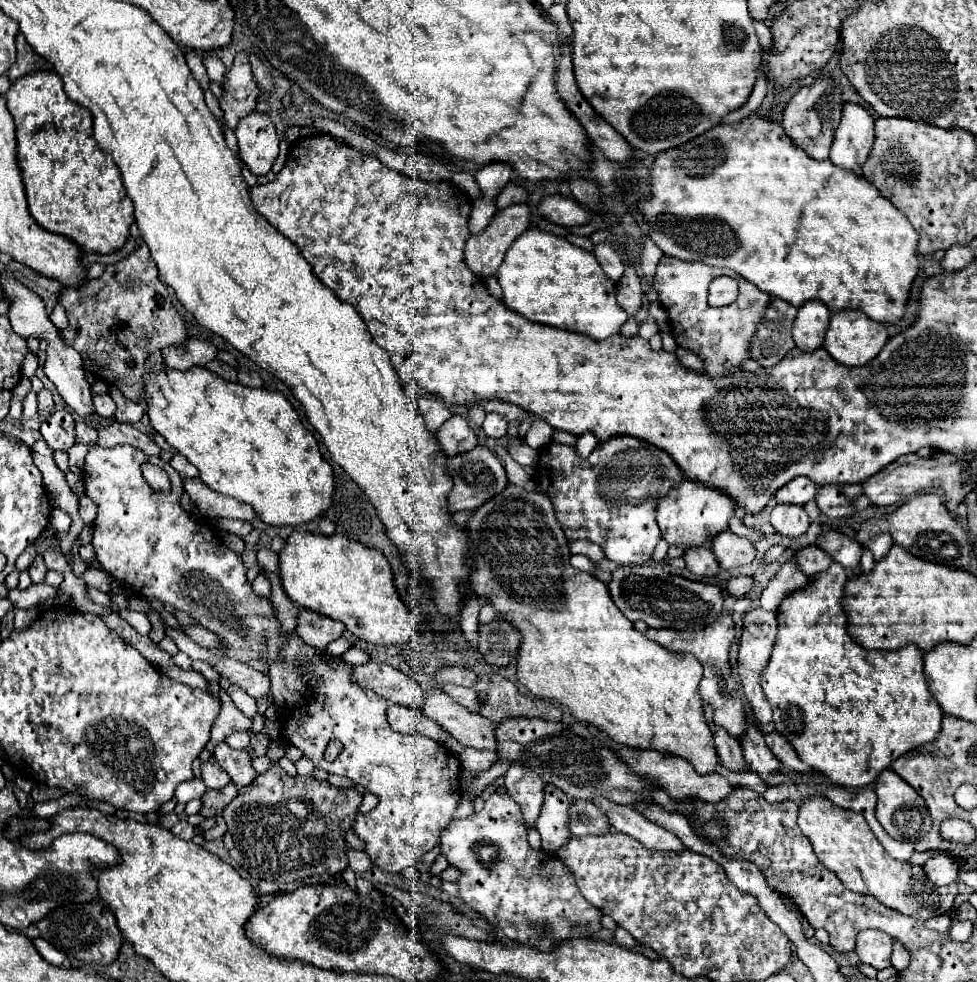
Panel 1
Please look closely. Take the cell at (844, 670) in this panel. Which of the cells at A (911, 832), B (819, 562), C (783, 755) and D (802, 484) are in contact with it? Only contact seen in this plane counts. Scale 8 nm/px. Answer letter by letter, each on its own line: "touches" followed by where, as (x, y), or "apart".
A: touches (879, 774)
B: touches (822, 571)
C: touches (793, 748)
D: apart

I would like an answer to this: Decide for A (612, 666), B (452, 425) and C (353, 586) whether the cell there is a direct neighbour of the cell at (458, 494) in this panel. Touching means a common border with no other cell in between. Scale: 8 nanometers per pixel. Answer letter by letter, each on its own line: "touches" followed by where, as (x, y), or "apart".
A: touches (491, 497)
B: touches (464, 452)
C: apart

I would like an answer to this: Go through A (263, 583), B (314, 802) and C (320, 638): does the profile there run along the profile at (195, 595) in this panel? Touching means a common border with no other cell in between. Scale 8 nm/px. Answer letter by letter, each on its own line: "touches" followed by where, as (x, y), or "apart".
A: touches (256, 593)
B: touches (352, 821)
C: touches (306, 643)

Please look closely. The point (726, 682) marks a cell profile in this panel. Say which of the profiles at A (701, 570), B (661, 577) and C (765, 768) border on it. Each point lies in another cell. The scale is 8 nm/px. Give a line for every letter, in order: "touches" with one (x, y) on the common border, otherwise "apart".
A: apart
B: touches (685, 630)
C: touches (745, 731)

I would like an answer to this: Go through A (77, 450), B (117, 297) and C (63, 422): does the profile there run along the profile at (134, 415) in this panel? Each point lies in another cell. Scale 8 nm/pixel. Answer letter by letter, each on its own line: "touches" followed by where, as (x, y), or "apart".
A: apart
B: touches (126, 396)
C: apart

